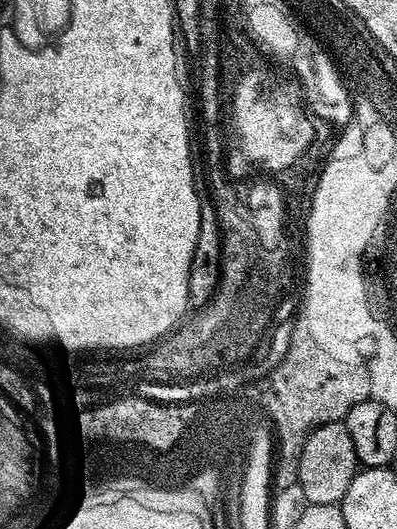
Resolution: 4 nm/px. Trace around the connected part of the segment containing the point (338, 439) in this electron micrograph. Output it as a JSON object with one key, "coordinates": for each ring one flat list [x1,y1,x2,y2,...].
{"coordinates":[[342,420,316,427,306,437,306,443,296,455,296,482,304,490,307,503,311,506,341,503,348,492,348,484,352,484,359,469,360,463,352,444,352,436]]}

